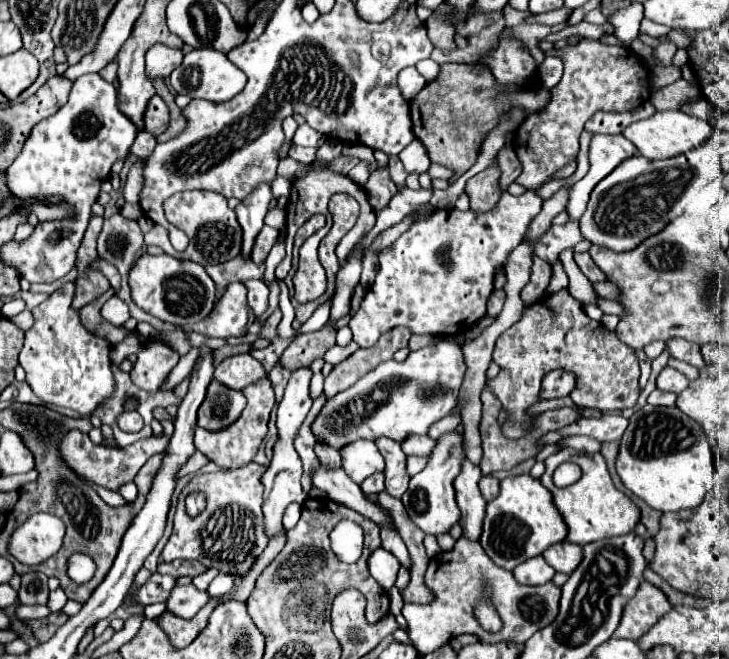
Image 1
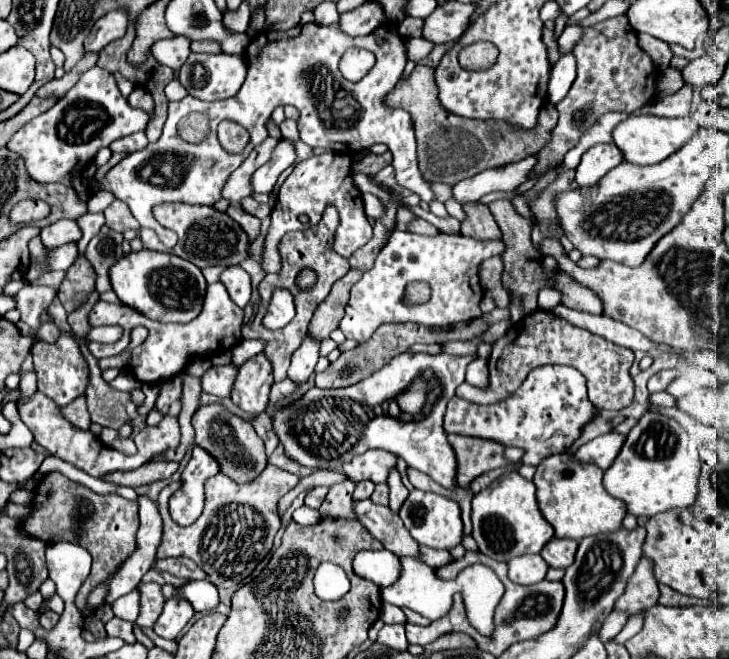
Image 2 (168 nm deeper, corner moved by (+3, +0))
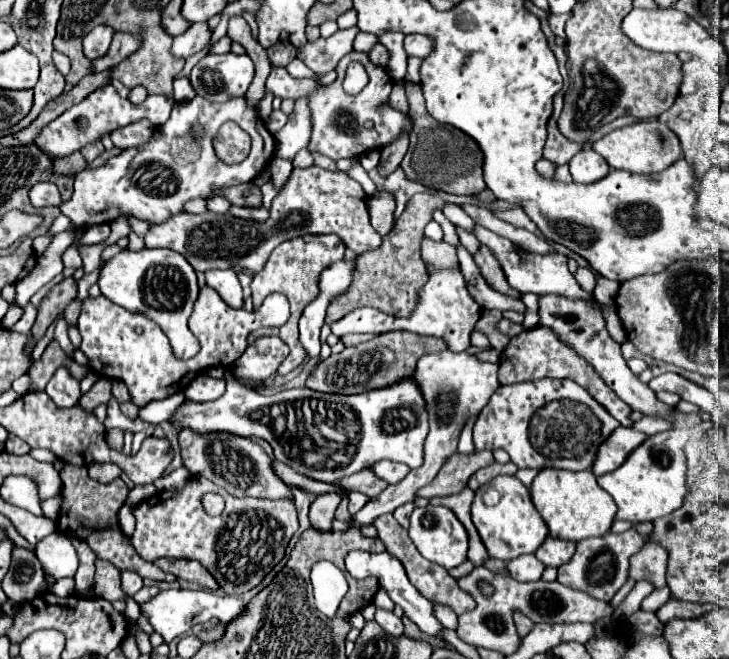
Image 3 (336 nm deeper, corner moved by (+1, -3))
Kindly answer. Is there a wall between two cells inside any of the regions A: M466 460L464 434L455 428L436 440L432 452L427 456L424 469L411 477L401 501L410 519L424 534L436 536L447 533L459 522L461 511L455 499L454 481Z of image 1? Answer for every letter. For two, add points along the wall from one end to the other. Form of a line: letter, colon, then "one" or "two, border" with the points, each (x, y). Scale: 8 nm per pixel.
A: one

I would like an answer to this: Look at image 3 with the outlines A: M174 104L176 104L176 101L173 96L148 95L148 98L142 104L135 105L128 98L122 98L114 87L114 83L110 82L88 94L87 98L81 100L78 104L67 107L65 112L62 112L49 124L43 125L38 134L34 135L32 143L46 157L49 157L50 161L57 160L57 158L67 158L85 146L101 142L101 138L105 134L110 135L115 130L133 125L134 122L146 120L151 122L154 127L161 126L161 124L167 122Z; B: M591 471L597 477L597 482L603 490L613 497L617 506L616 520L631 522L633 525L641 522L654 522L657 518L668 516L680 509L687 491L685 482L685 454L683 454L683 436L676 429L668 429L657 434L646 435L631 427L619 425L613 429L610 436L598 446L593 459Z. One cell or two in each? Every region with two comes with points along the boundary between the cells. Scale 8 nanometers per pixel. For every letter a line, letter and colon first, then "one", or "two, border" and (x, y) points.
A: one
B: two, border (648, 436), (619, 465), (597, 477)

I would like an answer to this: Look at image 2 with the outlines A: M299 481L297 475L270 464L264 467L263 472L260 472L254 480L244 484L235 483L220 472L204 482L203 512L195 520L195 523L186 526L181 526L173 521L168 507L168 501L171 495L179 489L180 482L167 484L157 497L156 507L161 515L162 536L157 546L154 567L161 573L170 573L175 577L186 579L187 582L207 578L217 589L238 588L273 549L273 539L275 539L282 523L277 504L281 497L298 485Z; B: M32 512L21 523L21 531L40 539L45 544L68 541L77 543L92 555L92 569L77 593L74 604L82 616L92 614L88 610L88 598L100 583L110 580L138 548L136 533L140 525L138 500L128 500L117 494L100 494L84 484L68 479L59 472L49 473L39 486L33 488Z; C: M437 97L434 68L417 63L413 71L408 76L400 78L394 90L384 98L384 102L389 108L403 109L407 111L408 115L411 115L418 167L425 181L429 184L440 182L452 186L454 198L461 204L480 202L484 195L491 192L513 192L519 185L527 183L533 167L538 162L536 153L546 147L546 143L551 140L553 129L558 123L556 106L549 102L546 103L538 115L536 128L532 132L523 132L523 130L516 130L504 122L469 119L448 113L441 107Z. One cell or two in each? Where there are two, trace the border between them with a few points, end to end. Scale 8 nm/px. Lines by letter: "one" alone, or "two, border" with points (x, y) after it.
A: two, border (156, 559), (170, 556), (188, 557), (202, 570), (206, 577)
B: one
C: two, border (535, 155), (530, 154), (506, 165), (482, 170), (473, 176), (463, 178), (452, 186)

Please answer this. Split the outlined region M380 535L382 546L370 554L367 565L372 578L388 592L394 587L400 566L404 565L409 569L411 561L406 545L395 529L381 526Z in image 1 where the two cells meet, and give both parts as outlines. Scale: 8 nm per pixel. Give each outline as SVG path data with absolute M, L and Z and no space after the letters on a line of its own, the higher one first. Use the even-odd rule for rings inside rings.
M381 526L380 535L382 538L381 547L393 553L393 555L399 559L399 563L409 569L411 561L409 554L407 554L406 545L403 543L400 534L396 532L395 529L391 529L391 527Z
M380 547L380 549L376 549L370 554L367 565L372 578L374 578L386 592L394 587L394 582L397 579L396 574L401 564L393 553Z

